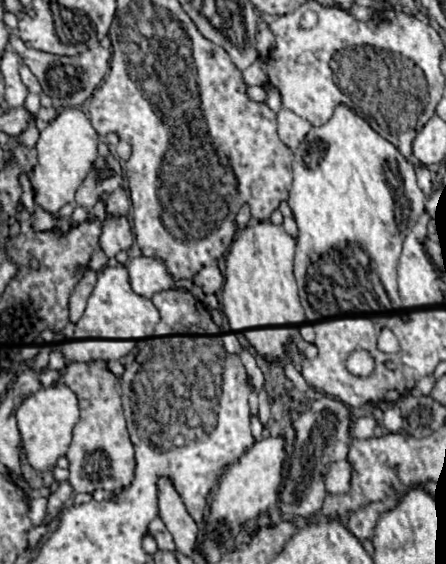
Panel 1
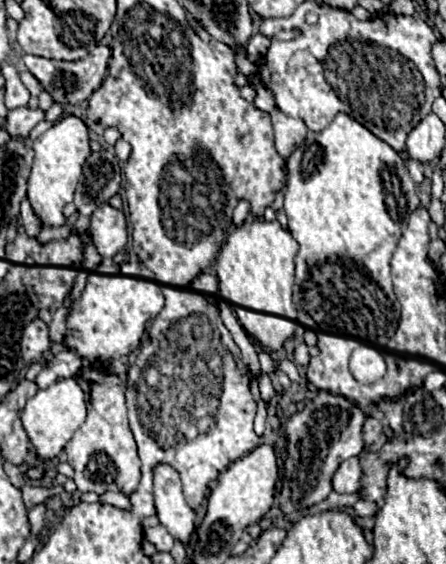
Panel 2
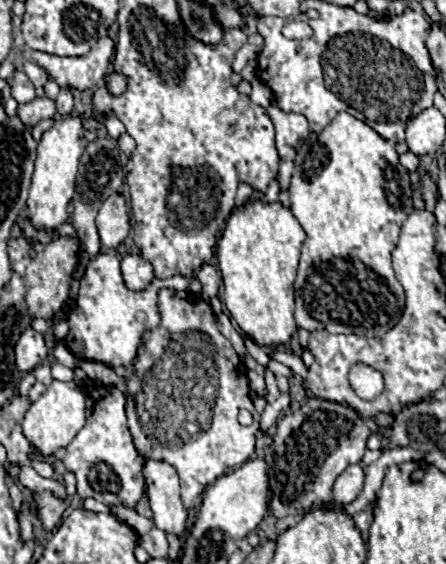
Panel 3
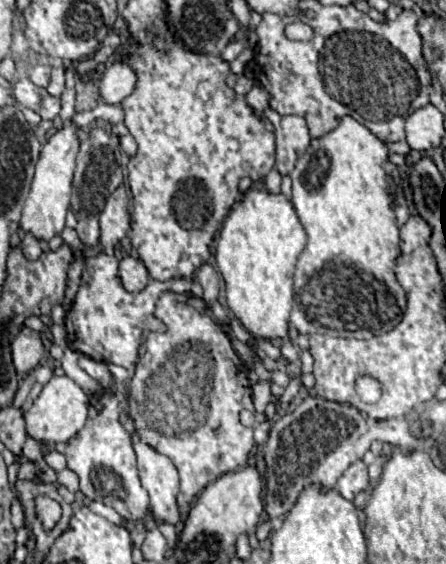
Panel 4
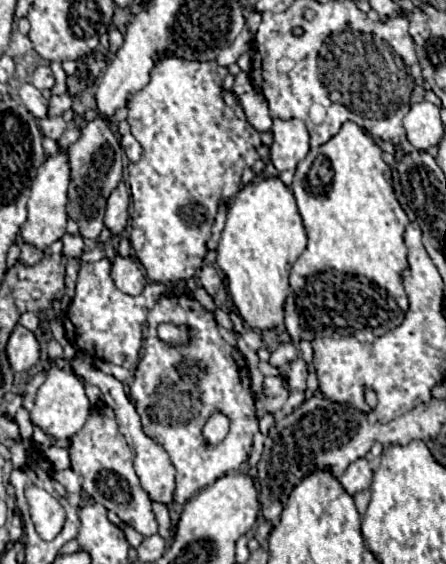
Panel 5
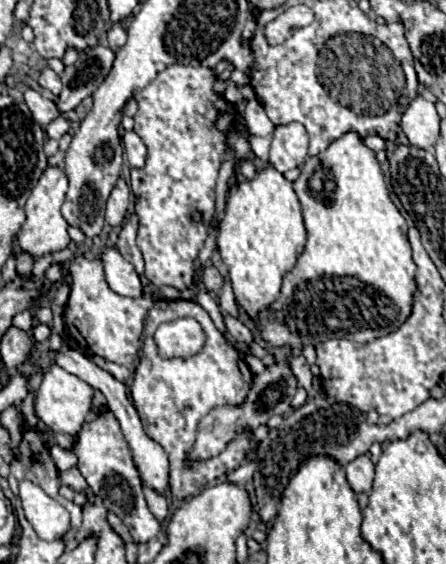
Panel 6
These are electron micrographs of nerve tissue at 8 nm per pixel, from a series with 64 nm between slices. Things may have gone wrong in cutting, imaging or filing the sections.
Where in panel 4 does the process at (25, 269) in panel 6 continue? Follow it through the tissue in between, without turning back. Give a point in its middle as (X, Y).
(31, 247)

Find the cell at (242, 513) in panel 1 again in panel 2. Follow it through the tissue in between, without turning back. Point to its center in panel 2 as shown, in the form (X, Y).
(245, 493)

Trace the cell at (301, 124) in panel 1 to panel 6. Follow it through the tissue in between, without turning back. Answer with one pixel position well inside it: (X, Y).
(289, 150)

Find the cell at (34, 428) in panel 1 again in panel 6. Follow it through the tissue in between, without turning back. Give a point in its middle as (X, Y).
(63, 400)

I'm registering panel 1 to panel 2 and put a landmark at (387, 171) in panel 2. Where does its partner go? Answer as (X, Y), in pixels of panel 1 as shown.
(390, 173)

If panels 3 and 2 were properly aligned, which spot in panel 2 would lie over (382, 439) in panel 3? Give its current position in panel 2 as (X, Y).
(385, 427)

